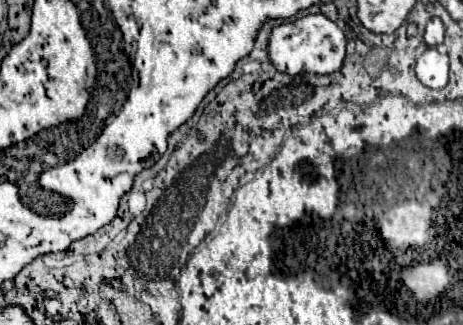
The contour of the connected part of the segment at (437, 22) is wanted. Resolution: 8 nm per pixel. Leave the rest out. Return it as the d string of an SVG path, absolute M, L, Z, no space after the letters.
M432 18L426 26L426 32L424 32L424 44L426 46L438 46L442 44L444 40L444 26L442 26L442 20L440 18Z

